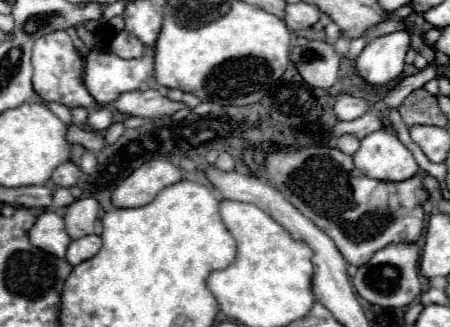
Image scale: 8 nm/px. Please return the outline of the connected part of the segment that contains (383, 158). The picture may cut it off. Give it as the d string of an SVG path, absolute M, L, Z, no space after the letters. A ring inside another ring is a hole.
M377 130L361 140L361 148L353 154L357 170L369 178L385 182L409 180L419 172L413 154L387 130Z

